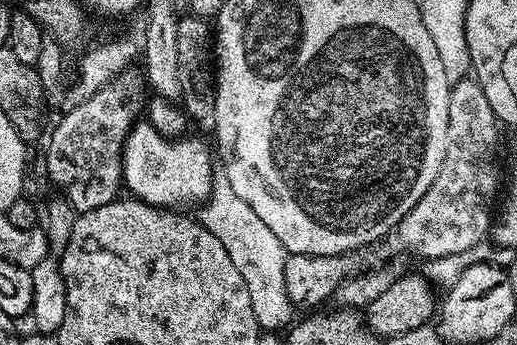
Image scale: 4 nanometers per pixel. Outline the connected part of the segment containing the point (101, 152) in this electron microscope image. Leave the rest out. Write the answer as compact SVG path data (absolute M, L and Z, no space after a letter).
M126 70L119 76L114 76L104 88L97 90L93 98L70 107L59 120L59 125L50 132L45 140L47 154L48 177L52 185L60 188L67 203L75 207L76 213L97 210L97 206L105 206L113 202L124 187L125 151L123 143L127 133L131 131L133 122L140 119L145 108L145 80L138 71Z

